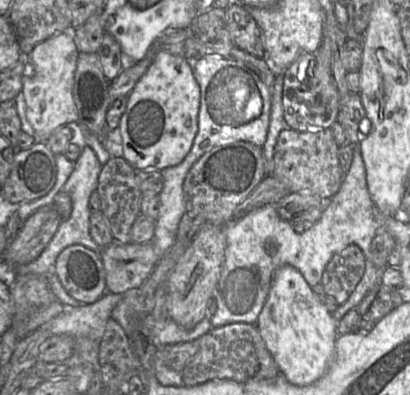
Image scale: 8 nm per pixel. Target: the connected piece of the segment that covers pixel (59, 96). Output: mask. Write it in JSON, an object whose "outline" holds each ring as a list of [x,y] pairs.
{"outline":[[[63,31],[39,42],[28,55],[23,56],[27,62],[27,68],[23,77],[21,94],[26,105],[27,120],[39,141],[45,141],[51,133],[63,125],[71,122],[78,123],[78,113],[73,98],[74,74],[78,55],[79,51],[75,40],[69,32]]]}

